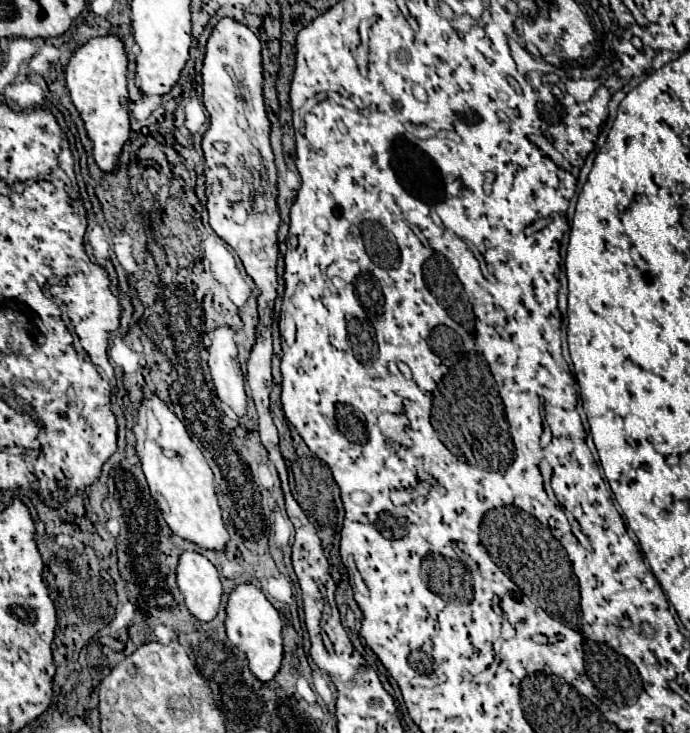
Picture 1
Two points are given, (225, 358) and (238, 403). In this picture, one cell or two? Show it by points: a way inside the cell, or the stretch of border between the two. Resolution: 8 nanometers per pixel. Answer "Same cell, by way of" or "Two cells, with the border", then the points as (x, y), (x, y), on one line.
Same cell, by way of (231, 381)

